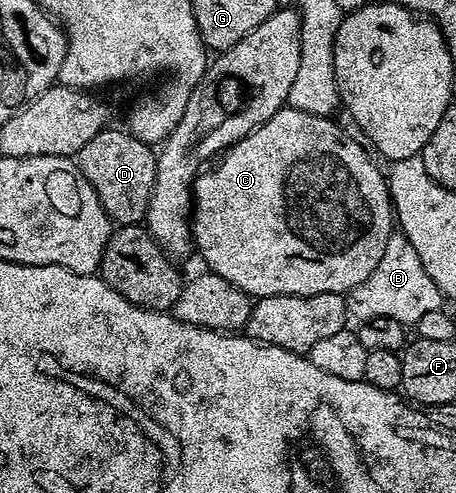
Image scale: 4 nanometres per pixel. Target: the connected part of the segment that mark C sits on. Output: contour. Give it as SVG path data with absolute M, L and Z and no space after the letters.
M280 109L276 116L269 118L263 126L256 127L248 136L235 142L221 155L220 161L222 163L215 170L207 169L199 173L194 179L192 191L192 242L196 250L198 246L199 252L202 253L202 258L206 261L205 269L209 273L224 276L224 280L236 284L236 288L240 288L254 300L281 294L312 296L324 292L346 296L350 290L358 284L363 284L364 280L372 275L372 270L380 262L384 248L387 247L390 235L396 230L396 215L390 200L388 178L383 171L382 174L378 171L379 163L370 159L368 152L364 152L364 148L360 148L360 144L356 144L352 136L345 134L333 117L321 118L299 110Z

